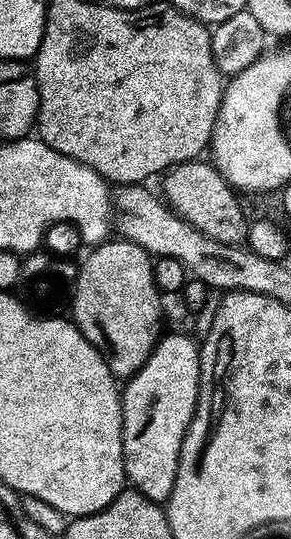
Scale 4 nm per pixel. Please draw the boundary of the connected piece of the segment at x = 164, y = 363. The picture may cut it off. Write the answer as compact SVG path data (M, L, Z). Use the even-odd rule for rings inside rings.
M163 333L148 356L148 360L131 378L125 379L121 387L122 395L122 455L129 485L148 500L159 504L169 498L180 460L180 448L184 444L186 430L198 403L200 384L200 346L186 334Z

